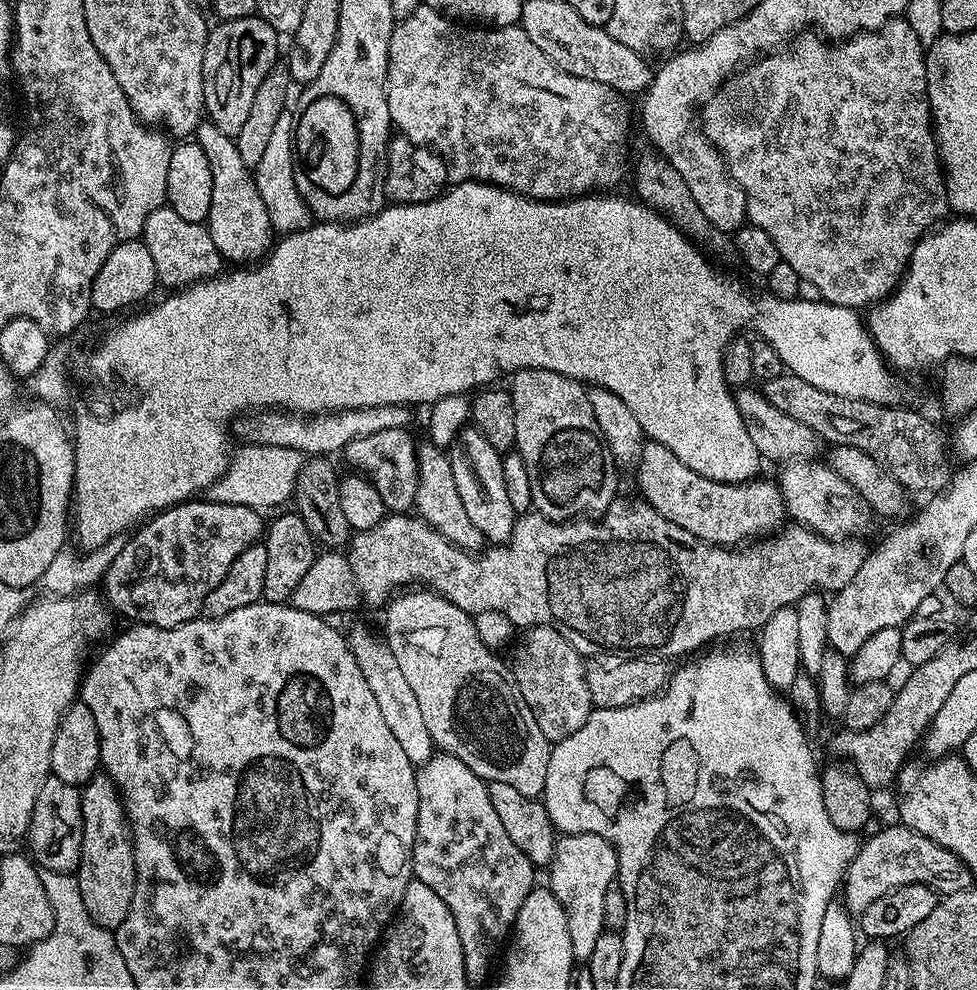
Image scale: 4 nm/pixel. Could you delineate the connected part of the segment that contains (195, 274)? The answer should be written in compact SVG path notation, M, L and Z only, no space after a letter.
M167 206L154 210L154 214L146 218L142 239L146 250L150 250L150 258L154 258L157 281L168 290L179 290L209 276L218 276L226 264L204 224L186 222L186 218L174 214Z

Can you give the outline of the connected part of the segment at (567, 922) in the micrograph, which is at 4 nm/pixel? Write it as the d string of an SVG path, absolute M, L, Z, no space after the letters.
M570 832L557 839L552 862L547 869L547 872L549 871L548 884L552 887L553 898L560 903L560 908L564 911L564 928L568 931L568 948L572 951L572 956L576 962L587 962L594 950L594 945L598 943L598 938L606 930L602 918L606 890L617 879L617 866L616 848L610 842L606 842L606 838L602 838L598 834L574 834Z

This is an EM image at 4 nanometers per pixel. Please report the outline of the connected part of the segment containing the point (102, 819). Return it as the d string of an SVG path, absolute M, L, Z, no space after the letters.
M97 774L80 788L80 809L82 810L82 854L80 867L74 875L82 890L82 902L86 906L86 914L98 922L98 926L115 930L130 914L130 902L134 898L136 885L136 867L134 866L134 850L132 834L127 816L124 815L124 802L119 788L106 774Z

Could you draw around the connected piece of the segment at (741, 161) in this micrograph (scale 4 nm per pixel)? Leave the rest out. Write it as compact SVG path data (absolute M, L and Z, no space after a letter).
M893 18L882 30L859 33L843 42L833 43L833 48L827 43L829 41L815 31L805 30L793 36L786 46L753 59L729 76L707 101L706 135L724 157L732 179L742 186L746 194L747 223L766 230L770 238L774 238L780 259L794 266L801 280L818 286L818 294L825 304L864 310L879 304L881 300L887 300L900 287L914 246L949 215L948 187L944 185L944 170L940 163L940 152L936 148L936 134L932 130L932 107L928 101L924 61L926 48L907 19Z

